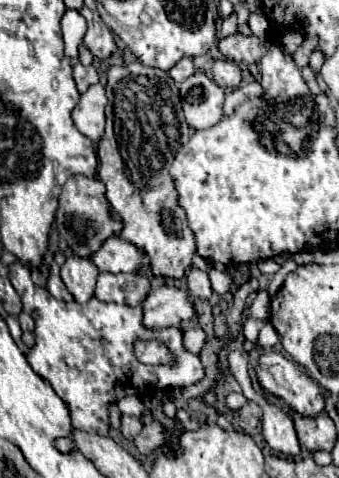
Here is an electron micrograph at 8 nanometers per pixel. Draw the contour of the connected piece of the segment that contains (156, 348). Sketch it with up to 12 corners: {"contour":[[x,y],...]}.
{"contour":[[136,340],[142,364],[174,364],[174,354],[160,340]]}

